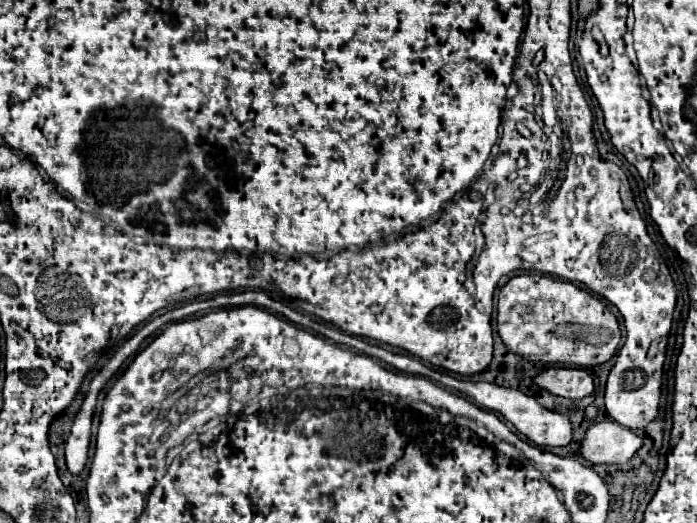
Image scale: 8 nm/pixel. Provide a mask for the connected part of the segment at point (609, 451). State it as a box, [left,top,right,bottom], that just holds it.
[579,420,641,464]

